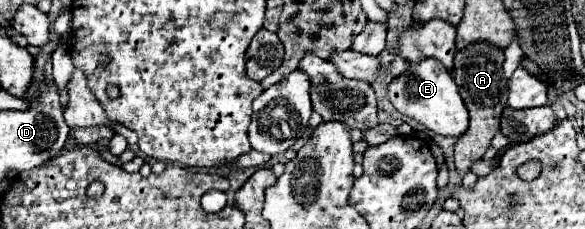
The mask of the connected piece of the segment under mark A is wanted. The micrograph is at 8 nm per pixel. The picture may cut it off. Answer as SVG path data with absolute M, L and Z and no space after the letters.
M475 42L455 56L455 70L453 78L459 86L461 98L469 110L469 130L463 138L455 144L455 168L459 176L465 176L473 162L481 160L491 146L493 136L499 132L499 120L503 114L503 108L507 106L507 78L503 76L503 50L487 44L487 42Z

